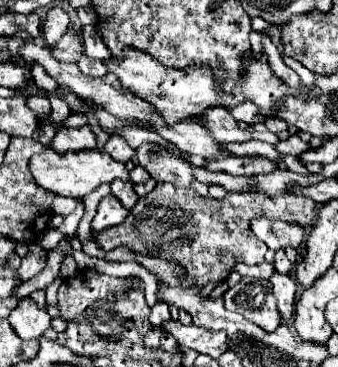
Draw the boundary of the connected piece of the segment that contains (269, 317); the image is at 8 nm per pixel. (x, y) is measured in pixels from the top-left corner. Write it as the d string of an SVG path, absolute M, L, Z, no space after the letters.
M242 278L234 288L224 294L224 304L232 312L240 312L246 320L258 324L266 332L280 326L280 312L272 294L270 280Z

